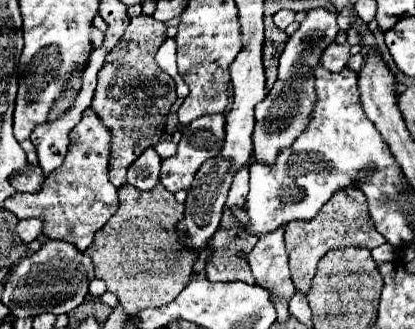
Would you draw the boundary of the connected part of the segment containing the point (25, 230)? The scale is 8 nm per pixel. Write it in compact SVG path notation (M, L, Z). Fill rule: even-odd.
M22 219L16 225L16 235L20 237L22 243L34 241L40 233L42 233L42 221L38 221L38 219Z

